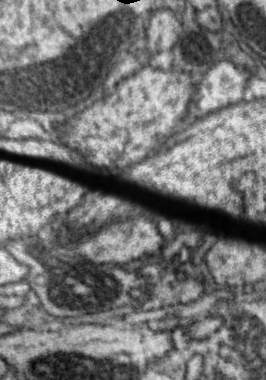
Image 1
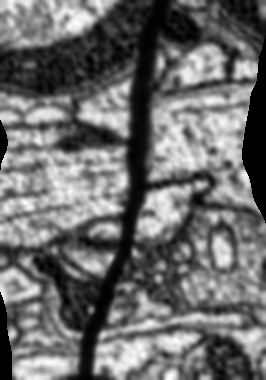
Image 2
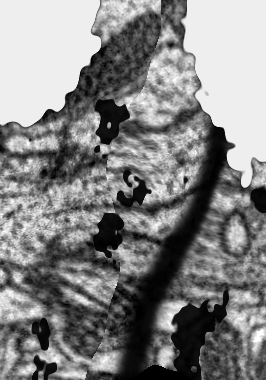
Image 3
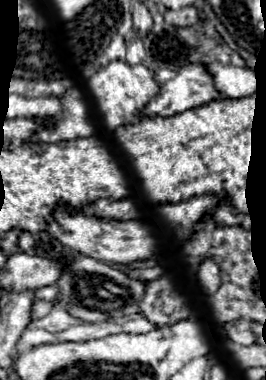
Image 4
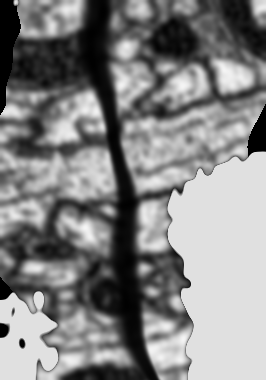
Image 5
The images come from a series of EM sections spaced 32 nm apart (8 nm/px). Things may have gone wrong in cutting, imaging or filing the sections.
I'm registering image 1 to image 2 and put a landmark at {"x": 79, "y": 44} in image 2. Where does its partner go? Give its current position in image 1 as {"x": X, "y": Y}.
{"x": 54, "y": 65}

